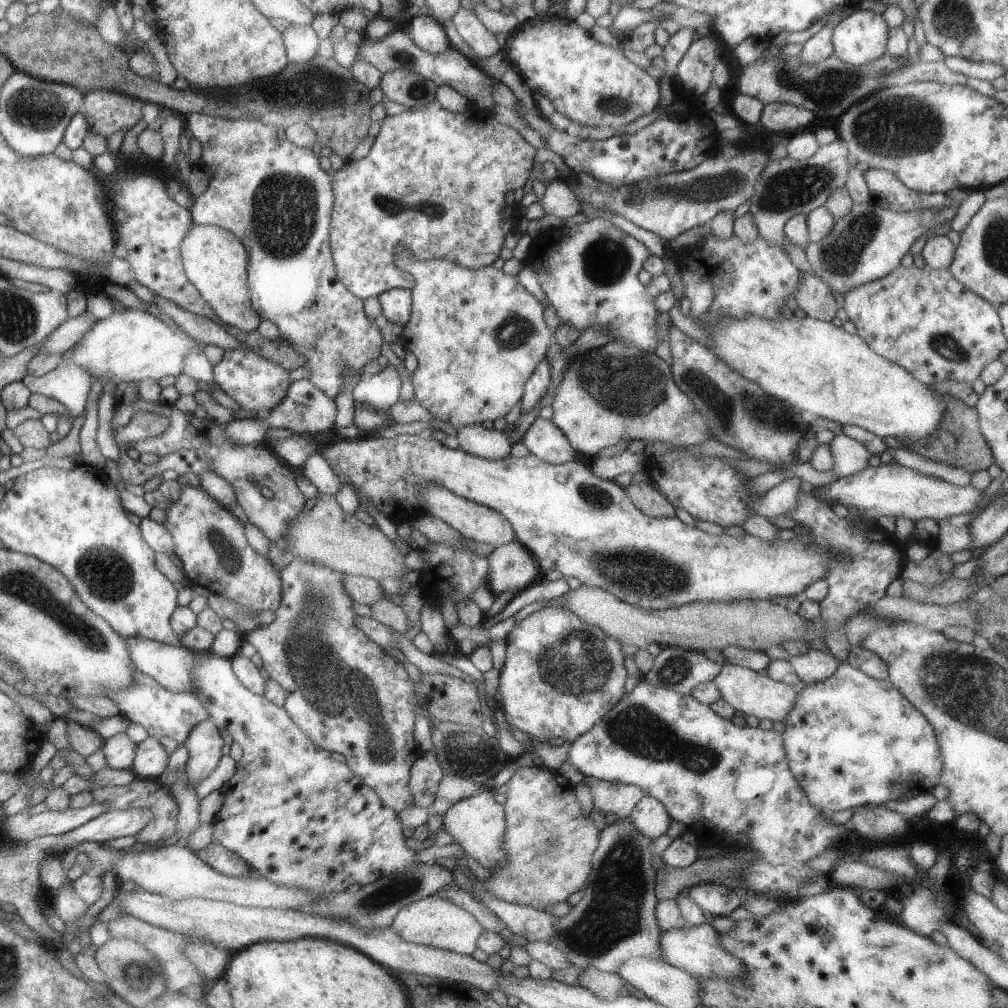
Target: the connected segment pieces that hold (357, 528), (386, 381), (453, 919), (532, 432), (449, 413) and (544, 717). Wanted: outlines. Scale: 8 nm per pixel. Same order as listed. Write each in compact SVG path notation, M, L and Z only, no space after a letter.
M320 495L316 504L310 510L302 512L299 517L291 523L289 533L284 541L290 541L289 557L300 557L309 561L318 561L320 564L332 567L343 575L362 575L377 581L382 578L392 578L405 572L407 568L405 555L398 550L394 542L388 538L378 526L368 526L365 522L358 520L354 515L348 514L339 503L337 495Z
M388 366L368 378L362 378L354 387L353 399L377 409L389 409L401 399L402 383L398 370Z
M426 897L400 909L391 927L407 943L426 945L450 952L471 955L479 948L477 940L484 928L466 909L438 897Z
M536 417L522 438L526 448L551 465L559 465L579 457L565 432L552 419Z
M398 245L395 248L396 266L404 272L410 273L415 280L412 291L412 308L409 323L405 324L402 336L402 343L405 350L413 352L416 355L418 365L416 370L411 374L415 400L435 418L436 421L448 423L458 430L466 425L481 425L486 420L496 420L504 418L516 404L521 400L525 393L525 384L529 381L532 373L539 366L541 361L546 359L546 351L551 345L553 331L548 328L545 318L543 317L543 304L534 297L524 286L516 282L516 276L506 275L502 269L496 269L493 265L479 269L469 269L457 265L455 262L446 259L434 259L421 261L412 256L411 250Z
M544 607L533 611L515 624L505 641L507 651L498 686L503 700L499 706L509 723L530 737L548 741L560 737L573 743L626 695L624 683L627 675L621 642L609 637L601 628L584 622L564 607Z

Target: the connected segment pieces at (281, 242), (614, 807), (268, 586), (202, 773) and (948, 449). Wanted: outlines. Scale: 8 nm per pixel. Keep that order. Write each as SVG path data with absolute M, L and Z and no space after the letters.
M192 113L185 117L186 126L192 131L192 134L201 142L202 152L200 156L200 165L209 180L209 186L206 192L195 198L191 208L191 215L196 225L216 225L222 227L228 232L232 232L246 247L248 253L247 279L250 287L252 306L263 319L271 320L280 332L279 338L287 340L293 345L294 349L303 354L307 360L303 367L306 367L311 375L308 379L312 384L327 394L331 399L336 398L342 386L341 374L344 371L352 369L361 374L364 364L369 360L377 359L381 354L381 346L385 341L378 325L368 318L365 311L364 301L357 297L352 291L349 291L344 283L338 279L336 265L333 259L330 244L330 225L335 201L335 192L332 186L332 176L325 171L319 162L318 156L306 147L296 146L286 136L284 127L277 127L264 124L258 119L225 119L222 117L213 117Z
M575 775L574 778L584 780L584 783L590 787L594 808L604 814L612 812L622 819L629 816L645 795L639 786L603 781L594 777L580 777L579 775Z
M200 485L183 486L180 498L167 508L166 518L163 525L172 534L175 545L174 553L182 561L183 571L191 586L207 587L212 593L220 593L227 596L227 599L247 606L250 611L260 613L262 610L278 610L282 600L281 575L278 568L271 560L262 557L252 549L244 533L242 523L230 508L218 502L209 492L206 492Z
M212 717L192 728L185 742L189 752L185 773L187 784L193 790L218 766L222 758L222 746L224 740L220 735L219 724Z
M940 395L945 402L944 414L936 430L924 438L914 439L913 442L906 437L896 438L901 441L908 450L919 454L921 457L945 464L951 467L960 467L971 475L979 470L987 469L995 463L993 452L986 442L981 431L979 412L976 405L966 406L962 399L950 395Z

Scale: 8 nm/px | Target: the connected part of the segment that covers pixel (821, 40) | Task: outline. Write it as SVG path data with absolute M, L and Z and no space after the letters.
M842 8L834 9L822 29L802 45L800 56L803 61L817 63L835 53L832 35L842 16Z

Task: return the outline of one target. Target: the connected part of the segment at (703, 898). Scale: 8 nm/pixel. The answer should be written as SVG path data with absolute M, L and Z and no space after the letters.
M716 883L694 885L689 895L706 914L713 914L714 917L727 916L733 910L742 907L744 902L737 890L728 889Z

